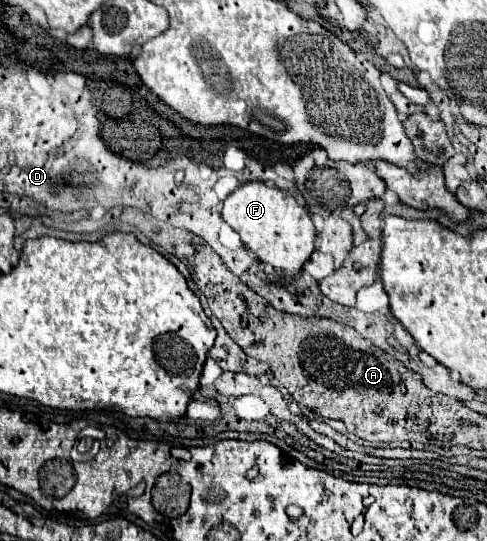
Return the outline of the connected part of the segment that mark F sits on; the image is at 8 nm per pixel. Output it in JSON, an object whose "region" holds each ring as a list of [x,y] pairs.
{"region":[[[246,183],[224,199],[222,219],[240,235],[242,243],[258,255],[266,265],[272,265],[284,279],[292,279],[302,271],[302,265],[314,251],[316,229],[306,207],[282,189],[264,183]]]}

